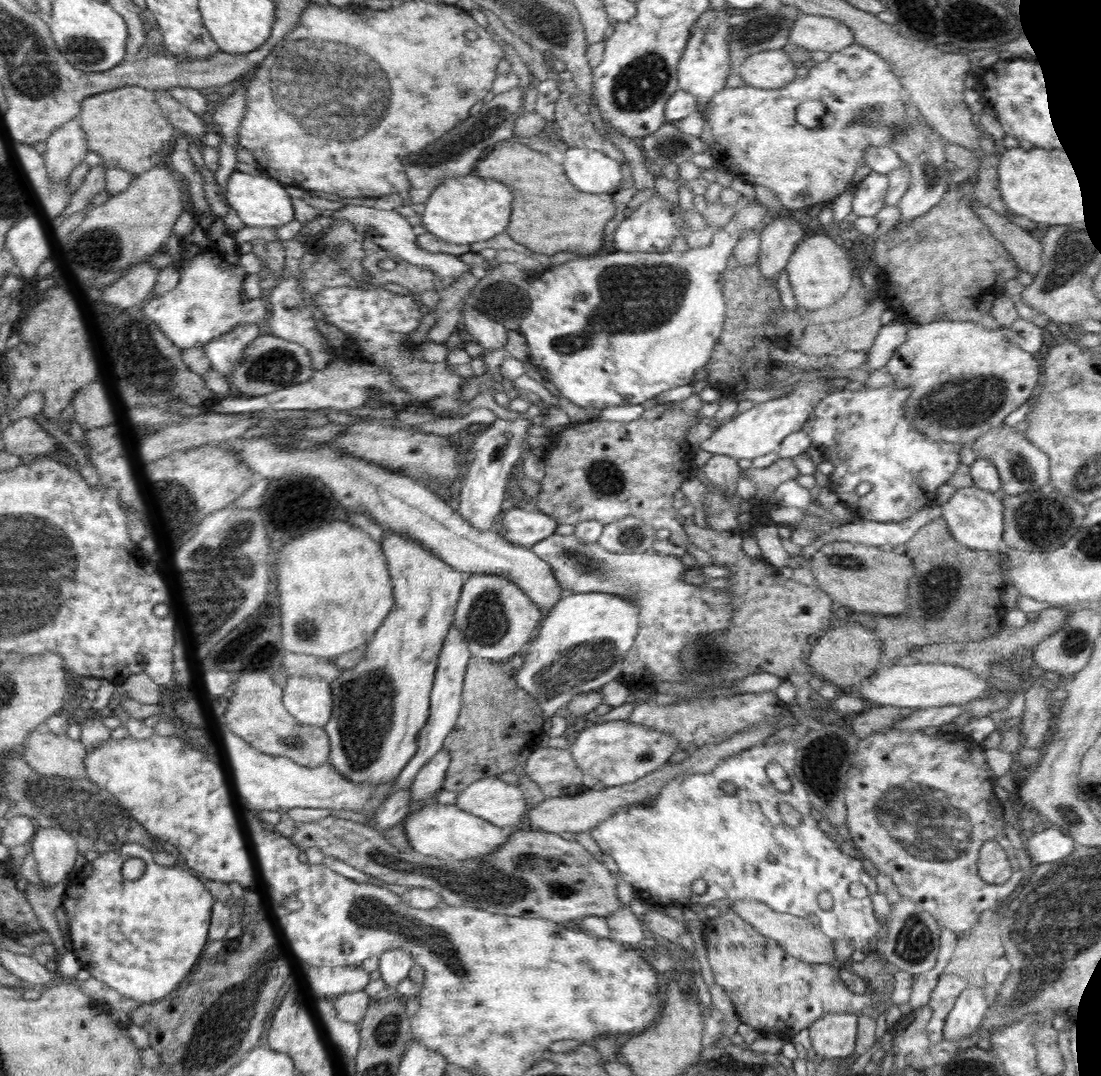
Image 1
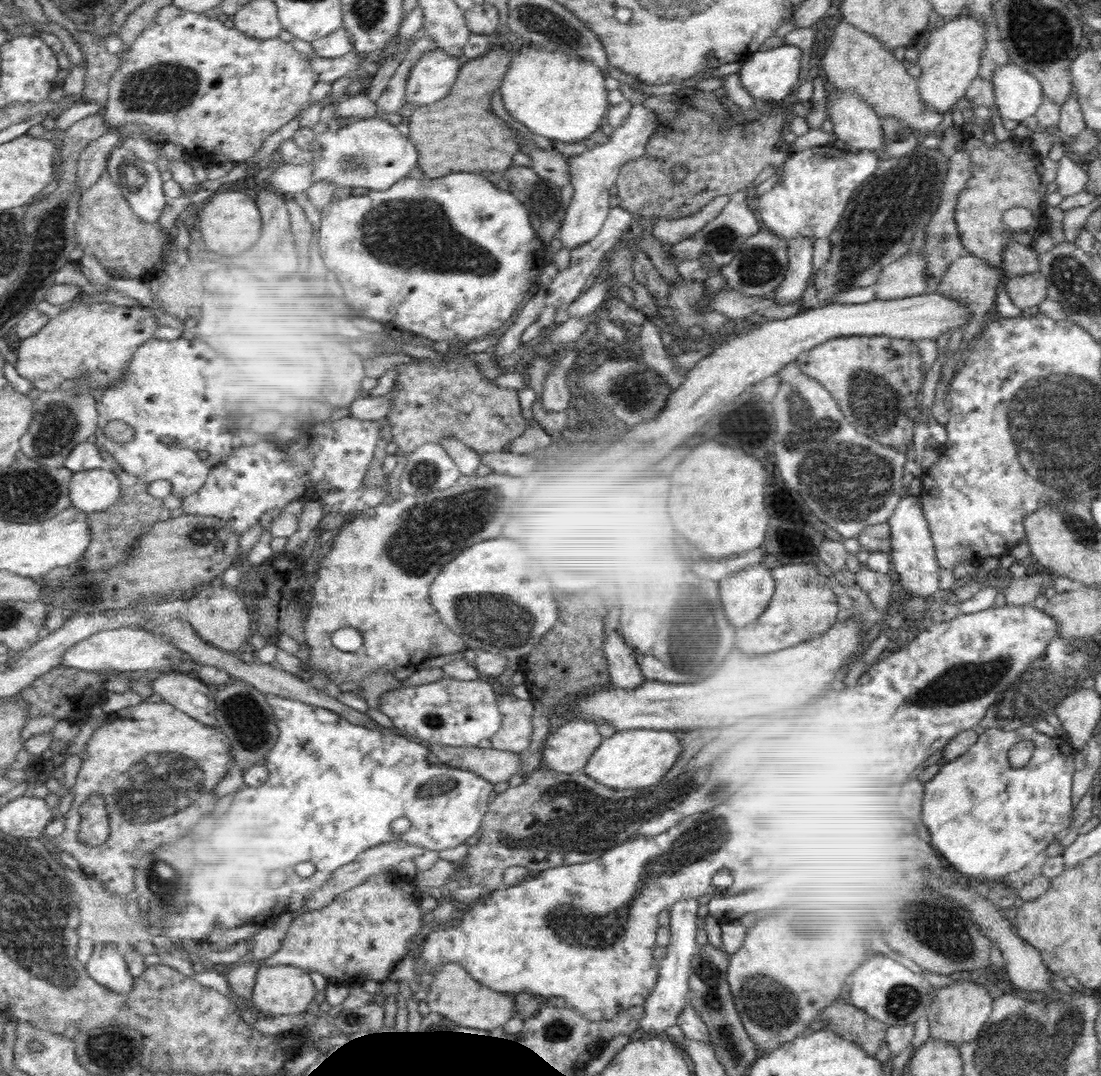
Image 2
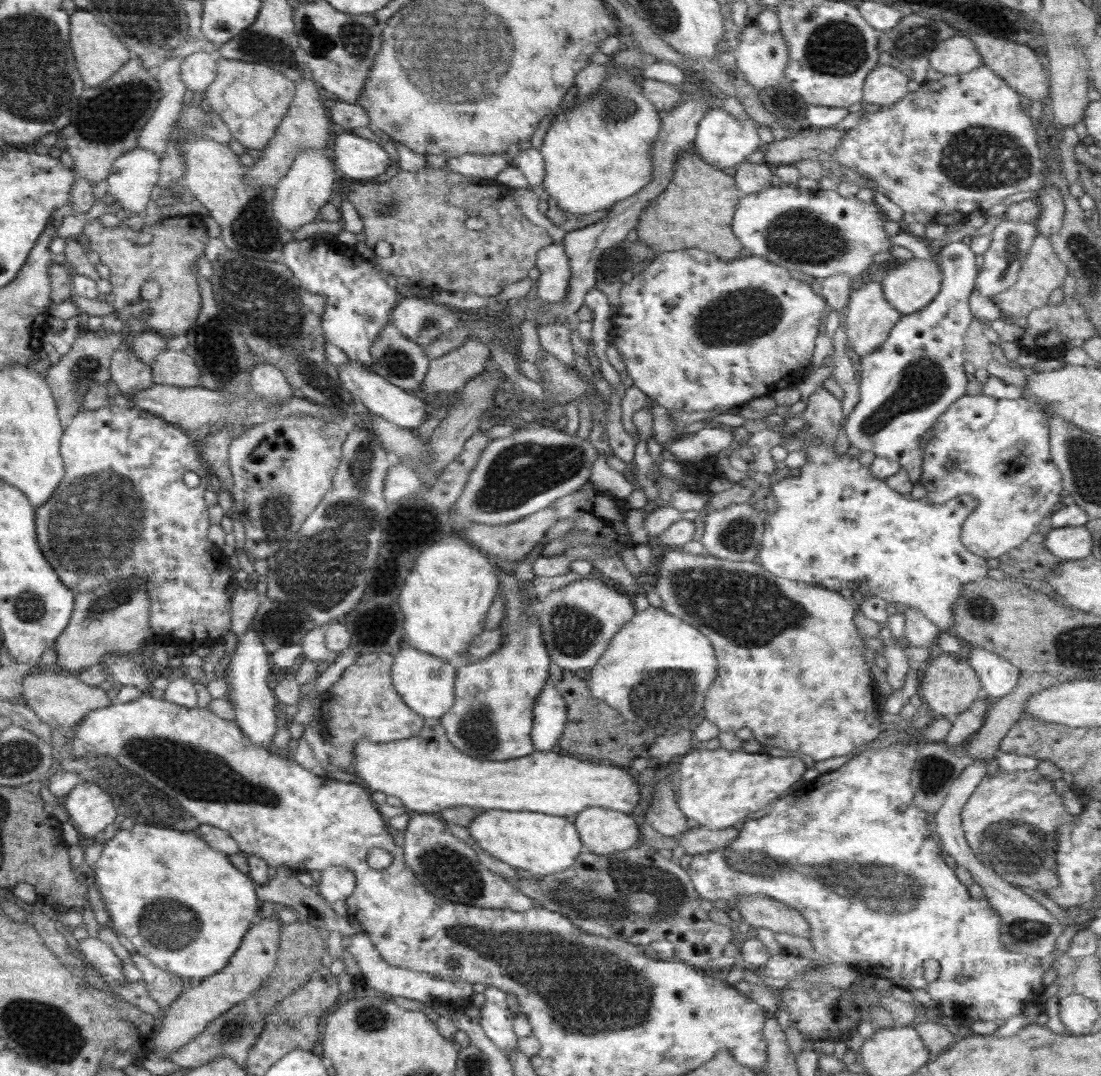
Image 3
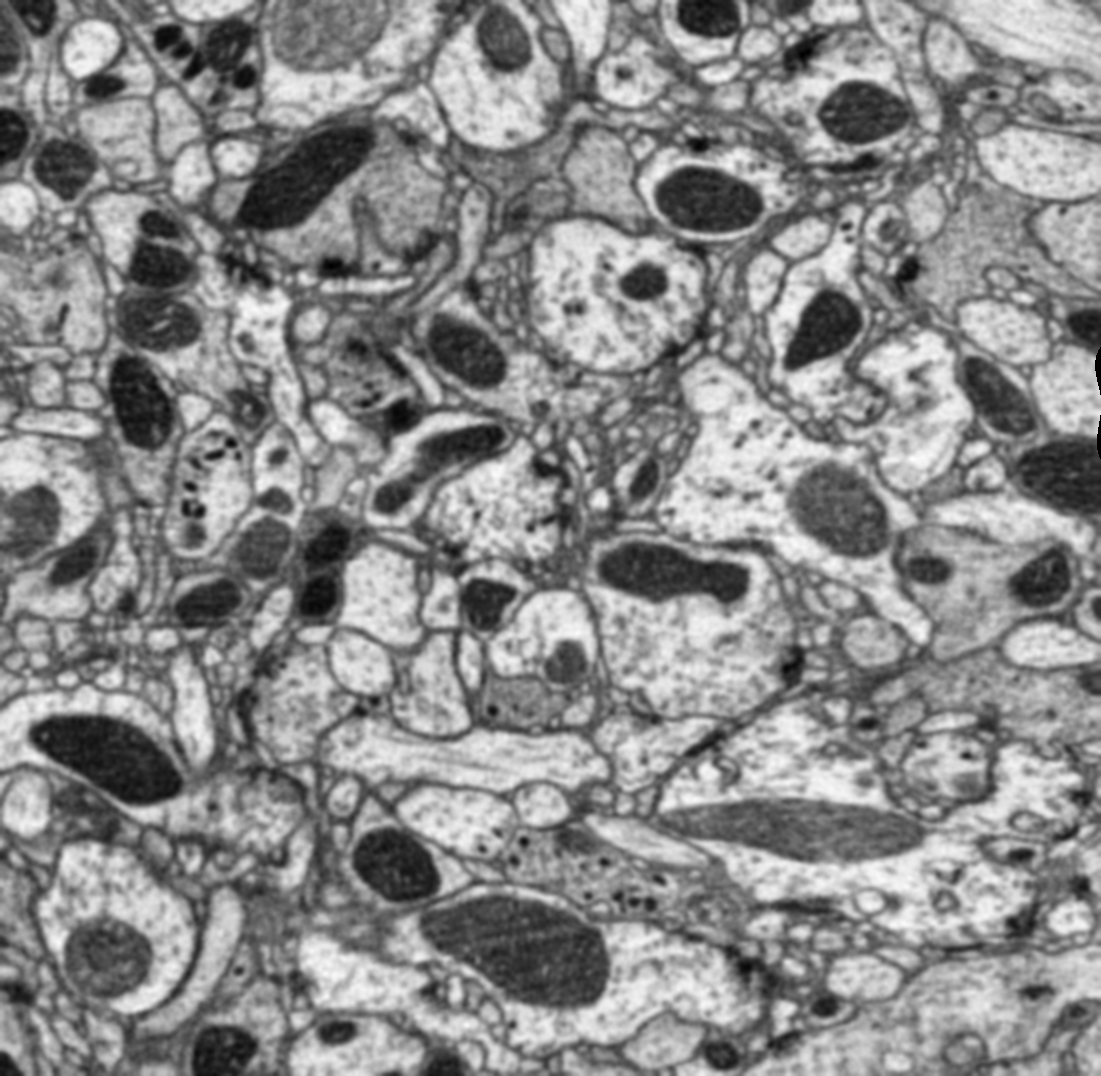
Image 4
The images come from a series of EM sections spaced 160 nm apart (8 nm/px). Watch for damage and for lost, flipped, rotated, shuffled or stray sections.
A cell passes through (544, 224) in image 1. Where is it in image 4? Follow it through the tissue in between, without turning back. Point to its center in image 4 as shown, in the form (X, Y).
(601, 175)

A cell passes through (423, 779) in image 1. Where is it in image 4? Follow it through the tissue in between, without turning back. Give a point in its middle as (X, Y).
(471, 663)

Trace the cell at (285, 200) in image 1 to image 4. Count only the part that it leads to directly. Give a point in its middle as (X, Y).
(239, 159)

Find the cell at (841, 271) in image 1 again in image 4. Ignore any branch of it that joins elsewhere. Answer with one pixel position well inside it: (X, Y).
(797, 241)

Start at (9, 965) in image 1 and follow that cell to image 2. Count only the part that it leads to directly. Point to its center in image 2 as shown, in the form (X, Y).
(1093, 844)

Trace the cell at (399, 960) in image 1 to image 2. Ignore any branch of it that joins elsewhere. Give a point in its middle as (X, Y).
(668, 999)

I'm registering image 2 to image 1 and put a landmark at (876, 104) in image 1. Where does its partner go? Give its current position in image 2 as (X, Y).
(165, 69)

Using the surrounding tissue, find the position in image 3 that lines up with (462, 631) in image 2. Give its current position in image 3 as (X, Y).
(705, 705)

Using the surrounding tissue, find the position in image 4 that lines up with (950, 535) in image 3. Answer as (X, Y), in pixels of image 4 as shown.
(862, 482)

